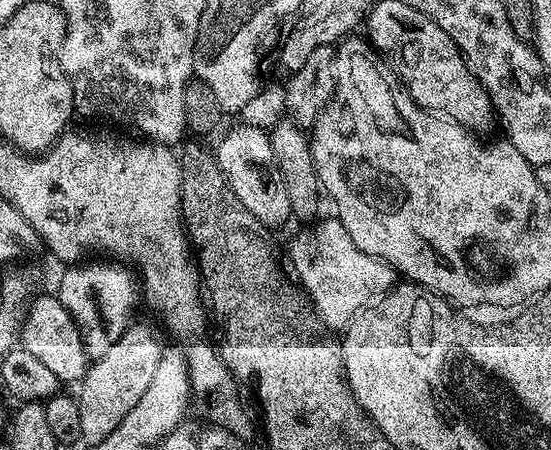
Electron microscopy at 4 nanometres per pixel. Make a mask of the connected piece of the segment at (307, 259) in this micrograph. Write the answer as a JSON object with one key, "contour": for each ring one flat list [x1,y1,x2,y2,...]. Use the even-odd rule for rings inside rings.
{"contour":[[330,217,324,222,316,221,311,224,316,226,308,230,300,229,294,251,299,261,299,273,312,285,315,302,318,302,319,322,328,331,339,332,350,326,359,311,366,310,370,303,382,298,396,285,397,274,380,258,361,252,361,248,349,240,349,232,345,232,338,217]]}

